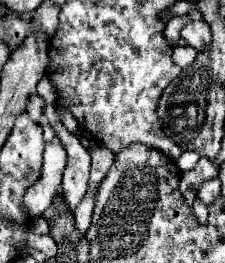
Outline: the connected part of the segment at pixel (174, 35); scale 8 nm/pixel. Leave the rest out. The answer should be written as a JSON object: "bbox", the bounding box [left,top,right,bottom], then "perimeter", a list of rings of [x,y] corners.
{"bbox":[165,16,189,46],"perimeter":[[[179,16],[179,18],[171,18],[169,22],[167,22],[167,26],[165,26],[165,36],[167,36],[167,40],[171,40],[171,46],[177,46],[177,42],[179,42],[179,32],[181,32],[181,26],[185,24],[189,20],[189,16]]]}

